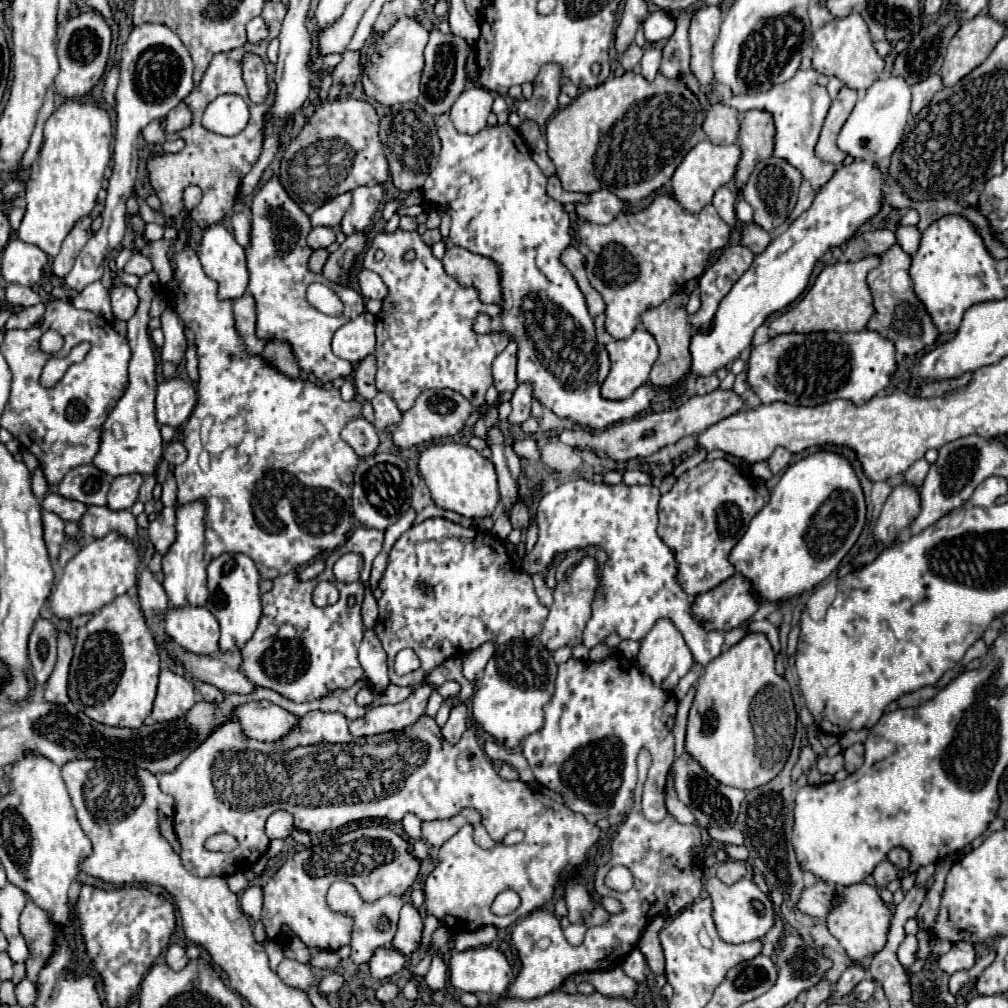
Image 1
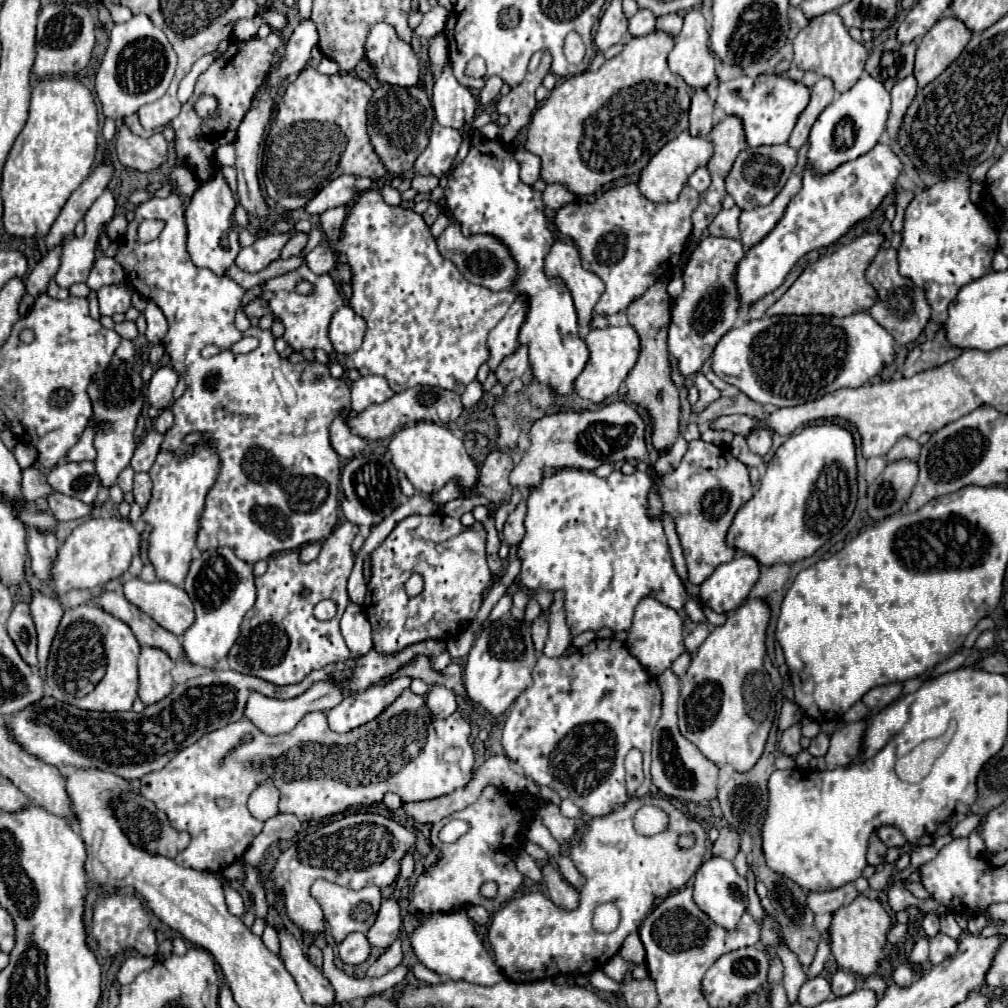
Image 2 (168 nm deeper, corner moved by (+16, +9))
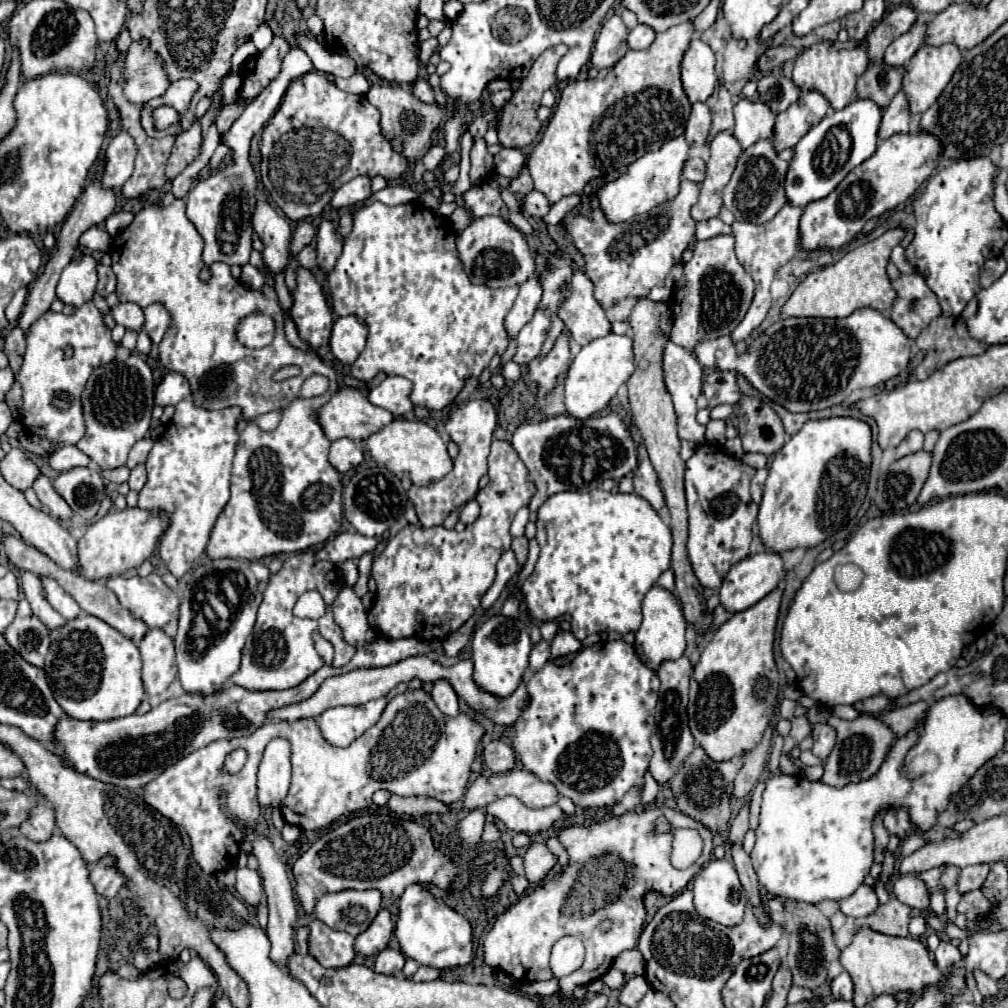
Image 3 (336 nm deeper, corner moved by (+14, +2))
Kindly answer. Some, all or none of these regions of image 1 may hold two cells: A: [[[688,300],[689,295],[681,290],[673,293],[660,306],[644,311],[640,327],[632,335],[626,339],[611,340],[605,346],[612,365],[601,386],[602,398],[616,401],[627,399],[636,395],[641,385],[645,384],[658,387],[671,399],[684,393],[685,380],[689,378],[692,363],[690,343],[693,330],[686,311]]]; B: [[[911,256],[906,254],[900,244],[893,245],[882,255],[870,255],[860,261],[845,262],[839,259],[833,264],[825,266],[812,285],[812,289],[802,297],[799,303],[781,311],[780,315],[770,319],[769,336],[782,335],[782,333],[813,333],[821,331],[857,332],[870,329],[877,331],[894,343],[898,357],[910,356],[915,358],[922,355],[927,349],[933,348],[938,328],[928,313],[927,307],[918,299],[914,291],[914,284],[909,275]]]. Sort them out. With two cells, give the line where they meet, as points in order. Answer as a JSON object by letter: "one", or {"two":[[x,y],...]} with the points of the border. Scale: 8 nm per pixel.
{"A":{"two":[[640,327],[644,327],[653,337],[658,348],[658,355],[649,370],[647,383]]},"B":{"two":[[881,255],[879,263],[866,276],[874,308],[873,315],[867,322],[867,327]]}}

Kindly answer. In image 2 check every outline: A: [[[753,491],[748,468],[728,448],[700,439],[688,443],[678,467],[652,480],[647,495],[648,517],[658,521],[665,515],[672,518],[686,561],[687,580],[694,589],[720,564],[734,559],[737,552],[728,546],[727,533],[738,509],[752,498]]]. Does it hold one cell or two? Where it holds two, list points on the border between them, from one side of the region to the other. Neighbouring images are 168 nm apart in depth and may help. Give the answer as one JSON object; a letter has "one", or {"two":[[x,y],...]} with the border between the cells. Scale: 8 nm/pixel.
{"A":"one"}

